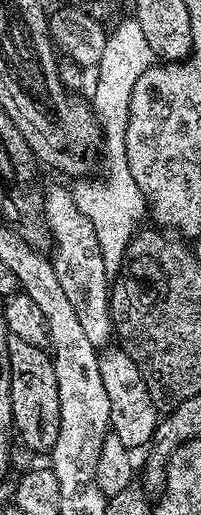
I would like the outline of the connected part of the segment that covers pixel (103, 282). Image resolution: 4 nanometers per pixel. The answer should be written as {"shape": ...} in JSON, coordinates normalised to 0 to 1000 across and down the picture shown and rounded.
{"shape":[[[234,363],[214,373],[214,412],[234,423],[234,447],[249,449],[274,480],[264,509],[284,546],[303,546],[303,561],[323,577],[343,577],[343,592],[383,608],[383,623],[403,623],[403,639],[423,639],[423,654],[478,678],[512,678],[562,658],[562,621],[552,616],[552,577],[542,571],[542,530],[522,522],[522,507],[502,499],[502,483],[483,476],[483,452],[443,429],[383,406],[348,369],[313,363]]]}

